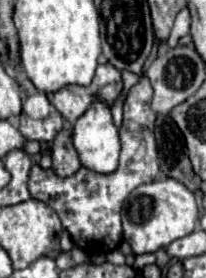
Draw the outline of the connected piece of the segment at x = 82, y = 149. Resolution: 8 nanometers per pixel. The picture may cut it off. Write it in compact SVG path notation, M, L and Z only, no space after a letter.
M95 102L75 124L73 146L81 166L97 174L111 174L119 166L119 134L111 120L111 110Z

